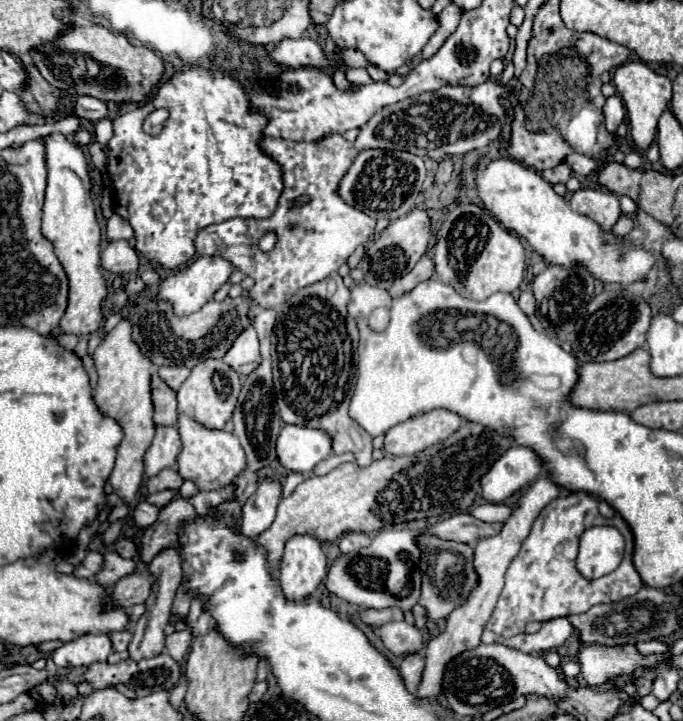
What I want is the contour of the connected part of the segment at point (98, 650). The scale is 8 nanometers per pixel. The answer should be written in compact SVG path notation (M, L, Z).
M106 633L80 635L70 643L64 643L52 653L52 661L58 667L82 667L96 661L106 661L112 653L112 643Z

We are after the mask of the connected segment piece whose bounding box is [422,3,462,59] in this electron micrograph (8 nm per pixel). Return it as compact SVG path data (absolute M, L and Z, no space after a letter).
M450 3L448 7L444 7L444 11L438 17L440 19L440 29L432 35L432 39L422 49L422 57L424 59L430 59L444 45L444 41L456 31L458 21L460 21L460 15L462 15L462 9L456 3Z

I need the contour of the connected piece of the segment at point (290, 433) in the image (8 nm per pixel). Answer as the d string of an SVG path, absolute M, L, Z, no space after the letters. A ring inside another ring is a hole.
M284 425L276 443L280 463L296 473L310 473L332 453L332 439L326 431Z

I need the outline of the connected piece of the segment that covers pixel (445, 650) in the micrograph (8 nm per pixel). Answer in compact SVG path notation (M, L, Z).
M544 473L540 479L536 479L522 493L522 497L518 499L518 503L512 505L512 515L504 521L502 531L496 533L494 537L484 537L484 539L480 539L476 543L476 547L474 547L474 571L478 573L478 583L472 589L472 595L468 595L468 599L446 617L446 629L438 637L434 637L432 641L428 641L428 647L426 647L426 667L424 667L422 683L420 683L418 693L416 693L418 697L436 699L438 693L440 693L440 687L442 687L442 675L444 675L446 663L452 661L456 655L464 653L466 649L472 649L472 647L480 645L482 631L484 631L484 627L486 627L486 623L488 623L488 619L490 619L490 615L494 611L494 605L496 605L496 601L500 597L500 591L504 587L504 573L506 573L510 561L518 555L520 545L528 537L530 527L532 527L536 515L552 499L556 499L560 493L564 493L564 489L558 487L552 481L550 473Z

